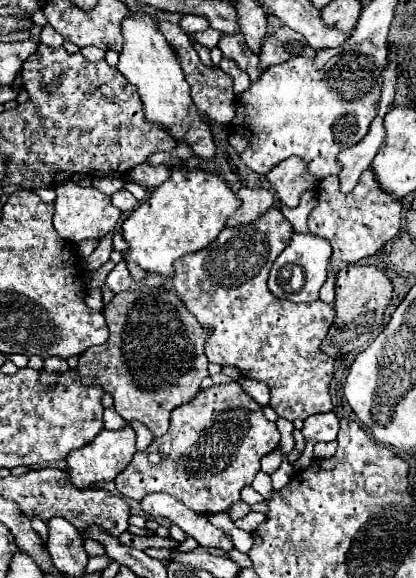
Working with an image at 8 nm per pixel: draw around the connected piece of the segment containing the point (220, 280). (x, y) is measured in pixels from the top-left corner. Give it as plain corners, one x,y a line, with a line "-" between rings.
278,207
268,209
260,219
240,225
240,227
224,227
220,235
206,247
196,253
188,253
174,263
174,277
164,277
160,273
146,273
142,281
134,281
124,261
120,261
108,275
106,285
114,291
128,291
128,289
142,289
142,287
160,287
166,285
176,289
184,305
196,315
196,319
208,329
208,343
206,343
206,357
210,363
238,367
240,373
248,379
262,381
270,389
270,407
284,419
306,419
316,413
332,411
332,397
328,387
336,373
336,359
324,355
320,351
320,343
326,337
336,311
332,305
324,301
312,303
290,303
278,299
268,289
268,273
276,261
276,257
284,251
284,247
292,239
292,225
290,221
278,211

